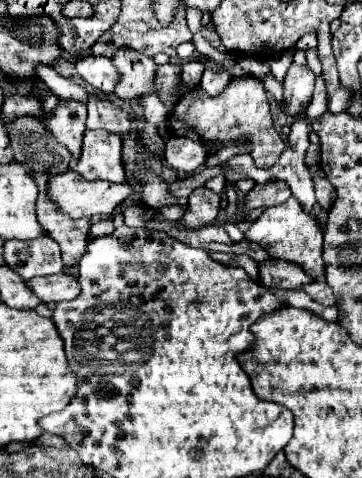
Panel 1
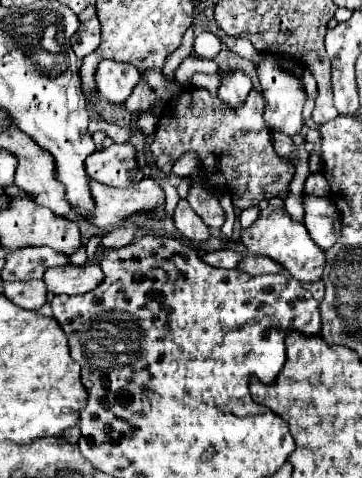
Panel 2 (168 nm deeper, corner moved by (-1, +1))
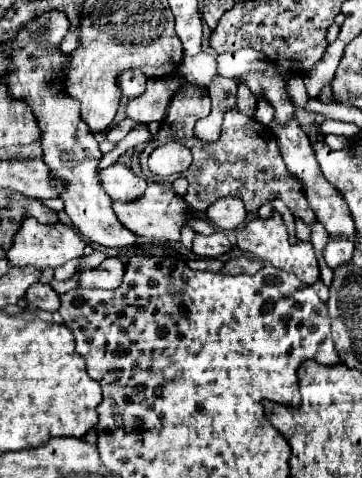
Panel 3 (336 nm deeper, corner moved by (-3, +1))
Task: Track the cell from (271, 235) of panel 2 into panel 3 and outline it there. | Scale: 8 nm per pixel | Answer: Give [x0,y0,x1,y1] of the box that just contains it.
[237,211,319,285]

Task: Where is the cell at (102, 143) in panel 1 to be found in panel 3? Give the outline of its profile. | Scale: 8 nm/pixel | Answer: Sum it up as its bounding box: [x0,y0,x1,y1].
[101,161,147,201]

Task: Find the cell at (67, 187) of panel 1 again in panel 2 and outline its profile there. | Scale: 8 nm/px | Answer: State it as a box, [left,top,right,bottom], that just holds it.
[91,177,165,229]

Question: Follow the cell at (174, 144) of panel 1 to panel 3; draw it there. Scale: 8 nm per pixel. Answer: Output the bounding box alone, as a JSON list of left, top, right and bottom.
[149,143,191,175]

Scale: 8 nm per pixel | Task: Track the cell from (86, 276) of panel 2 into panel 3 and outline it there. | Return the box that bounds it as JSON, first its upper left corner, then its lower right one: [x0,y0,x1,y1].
[79,257,123,289]

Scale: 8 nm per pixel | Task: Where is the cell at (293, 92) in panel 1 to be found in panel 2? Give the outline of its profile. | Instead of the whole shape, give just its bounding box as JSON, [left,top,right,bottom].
[255,55,305,137]

